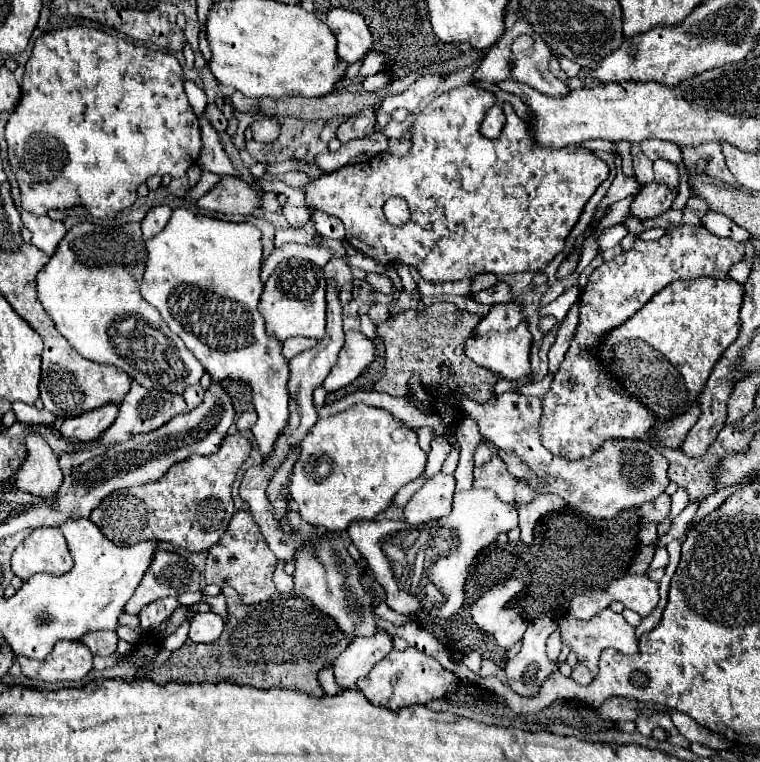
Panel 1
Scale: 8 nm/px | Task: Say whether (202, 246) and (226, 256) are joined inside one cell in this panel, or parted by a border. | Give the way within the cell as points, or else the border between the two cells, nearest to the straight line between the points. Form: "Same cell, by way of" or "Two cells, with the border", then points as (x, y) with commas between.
Same cell, by way of (214, 256)

